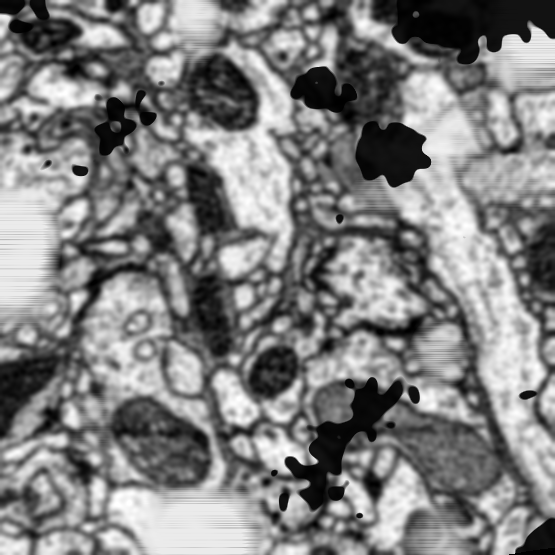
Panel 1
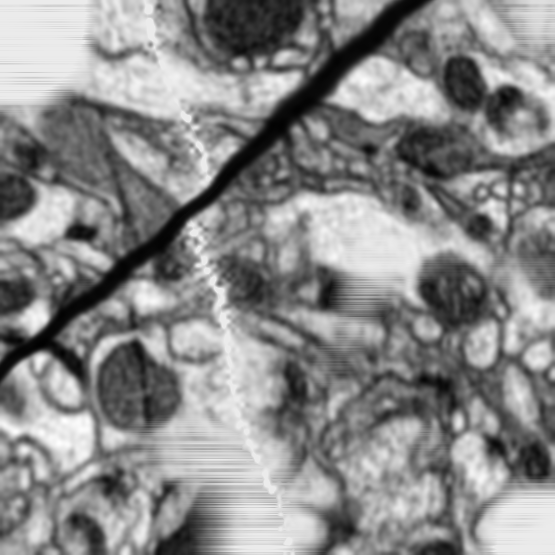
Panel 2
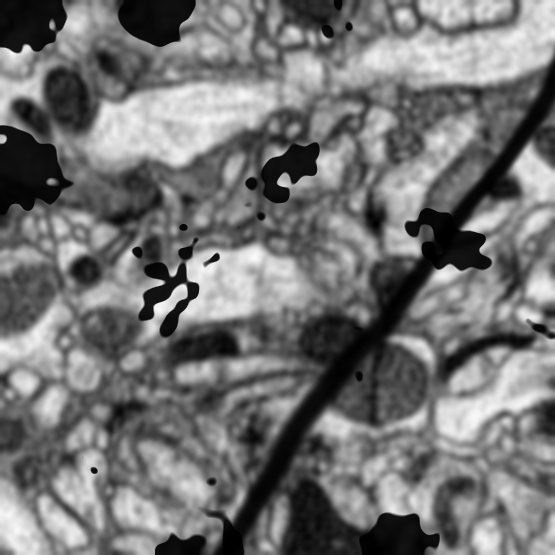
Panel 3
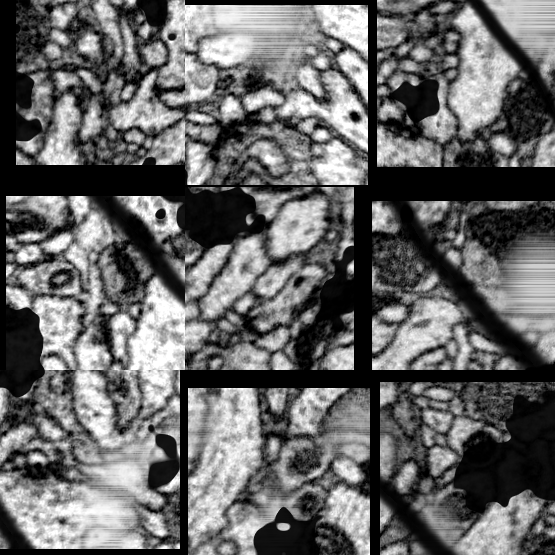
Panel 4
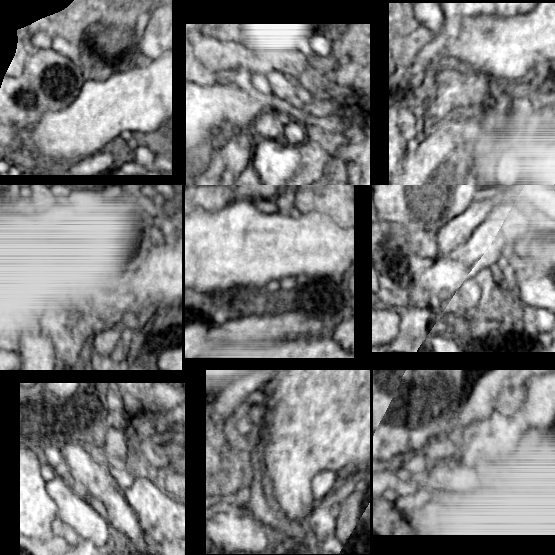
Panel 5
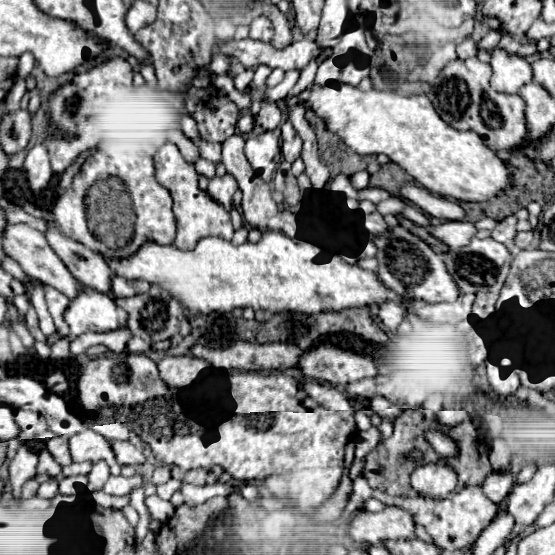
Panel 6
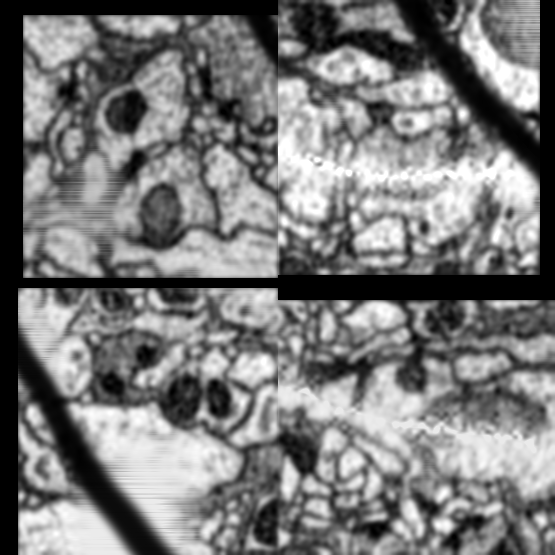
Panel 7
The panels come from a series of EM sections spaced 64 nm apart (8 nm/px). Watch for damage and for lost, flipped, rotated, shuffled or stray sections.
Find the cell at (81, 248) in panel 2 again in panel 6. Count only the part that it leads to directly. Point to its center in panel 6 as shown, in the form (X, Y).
(91, 270)

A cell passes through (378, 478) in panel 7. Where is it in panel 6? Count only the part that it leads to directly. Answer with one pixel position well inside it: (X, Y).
(99, 476)

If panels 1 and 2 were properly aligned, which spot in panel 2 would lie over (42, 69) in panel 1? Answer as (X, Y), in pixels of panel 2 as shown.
(502, 479)

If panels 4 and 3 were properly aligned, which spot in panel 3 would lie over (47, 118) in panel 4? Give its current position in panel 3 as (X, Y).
(385, 40)

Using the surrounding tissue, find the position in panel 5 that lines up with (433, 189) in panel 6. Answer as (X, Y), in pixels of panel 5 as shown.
(86, 157)

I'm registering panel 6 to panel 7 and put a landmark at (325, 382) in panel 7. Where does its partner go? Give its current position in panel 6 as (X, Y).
(45, 372)

